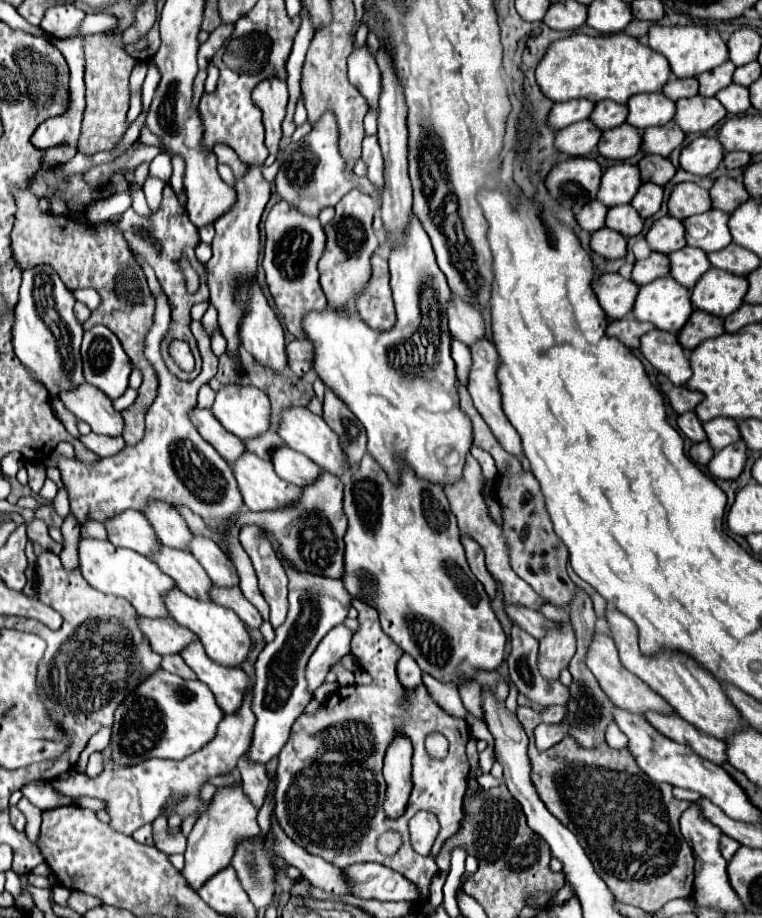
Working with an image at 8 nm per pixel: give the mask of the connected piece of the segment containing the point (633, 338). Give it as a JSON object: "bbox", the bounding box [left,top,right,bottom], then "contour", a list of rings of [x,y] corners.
{"bbox":[607,315,653,349],"contour":[[[627,315],[619,321],[611,321],[607,325],[607,335],[609,337],[617,337],[621,343],[625,343],[629,349],[637,349],[639,347],[639,339],[641,335],[645,335],[647,331],[651,331],[653,325],[649,323],[641,323],[635,317]]]}

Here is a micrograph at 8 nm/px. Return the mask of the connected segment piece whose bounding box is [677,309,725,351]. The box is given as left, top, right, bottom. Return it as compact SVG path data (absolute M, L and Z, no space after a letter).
M695 309L683 329L677 333L677 343L681 343L685 351L693 351L701 341L719 337L723 331L725 329L721 317L713 317L711 313Z

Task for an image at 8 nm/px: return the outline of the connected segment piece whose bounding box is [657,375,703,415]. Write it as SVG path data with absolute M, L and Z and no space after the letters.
M659 375L657 381L659 381L661 393L669 399L669 405L673 407L673 411L675 411L677 415L681 415L681 413L685 413L685 411L693 411L693 409L701 403L701 399L703 399L703 393L699 393L699 391L689 391L687 387L675 387L675 385L673 385L667 377L663 377L663 375Z

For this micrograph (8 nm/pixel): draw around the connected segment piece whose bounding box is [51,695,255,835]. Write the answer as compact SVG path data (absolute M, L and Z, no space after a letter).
M247 695L237 713L225 715L215 739L207 743L201 751L181 761L147 759L133 767L121 767L121 769L111 769L111 771L105 769L95 779L69 769L67 773L61 773L57 779L53 779L51 785L55 789L81 789L81 795L107 801L107 813L111 815L111 827L125 835L131 835L139 827L153 823L159 815L171 817L177 813L181 819L187 819L191 815L201 817L211 805L211 801L203 801L199 797L201 785L205 785L209 777L227 775L235 771L239 757L243 757L249 749L253 725L255 725L255 717L251 711L251 695Z

